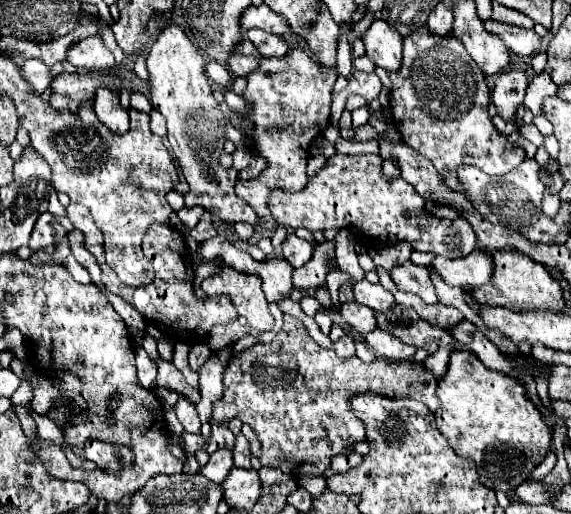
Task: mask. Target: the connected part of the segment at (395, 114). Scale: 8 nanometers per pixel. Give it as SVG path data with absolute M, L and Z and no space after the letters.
M420 27L418 31L414 31L412 35L408 35L404 39L404 59L402 59L400 71L388 73L388 75L394 85L390 91L390 123L400 131L406 145L410 145L422 157L432 161L432 165L440 173L442 181L452 191L464 193L462 183L458 179L458 171L456 171L456 167L462 163L474 165L488 175L504 175L526 159L524 149L518 143L514 143L514 149L512 149L506 135L502 135L492 125L492 121L488 117L490 89L486 85L484 73L464 51L464 45L460 43L460 39L456 39L452 35L436 37L428 31L428 27Z

